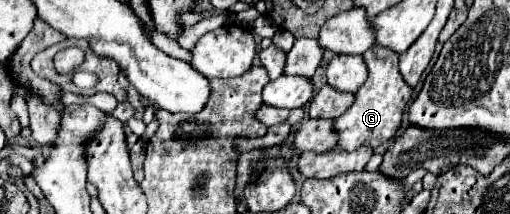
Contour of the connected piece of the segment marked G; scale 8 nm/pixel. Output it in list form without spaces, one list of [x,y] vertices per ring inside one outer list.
[[[375,45],[363,53],[363,59],[367,63],[369,77],[355,93],[355,101],[349,107],[349,111],[345,111],[339,119],[333,121],[333,127],[339,133],[339,139],[337,139],[339,151],[355,151],[361,145],[375,149],[387,143],[391,137],[395,137],[401,127],[405,105],[413,93],[413,89],[403,81],[399,73],[399,67],[397,67],[399,55],[395,51]]]

